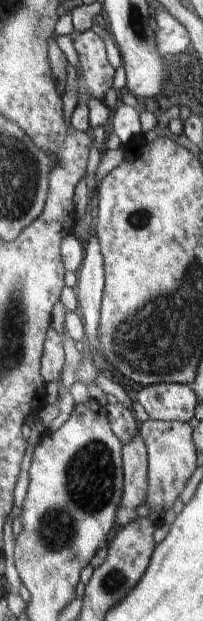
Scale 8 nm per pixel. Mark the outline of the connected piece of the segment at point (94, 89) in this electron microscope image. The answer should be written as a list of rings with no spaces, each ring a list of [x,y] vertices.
[[[92,30],[67,34],[73,42],[73,48],[78,53],[79,68],[77,68],[77,102],[86,103],[89,98],[104,102],[107,90],[112,89],[116,73],[109,63],[104,40],[101,40]]]

